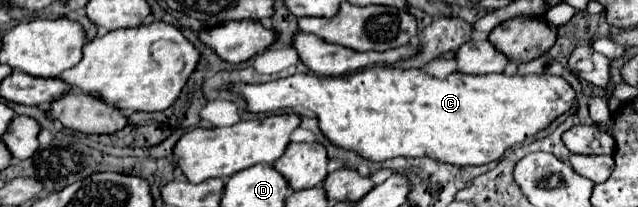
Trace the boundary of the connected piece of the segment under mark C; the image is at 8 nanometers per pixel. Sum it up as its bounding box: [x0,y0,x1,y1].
[229,66,575,166]

